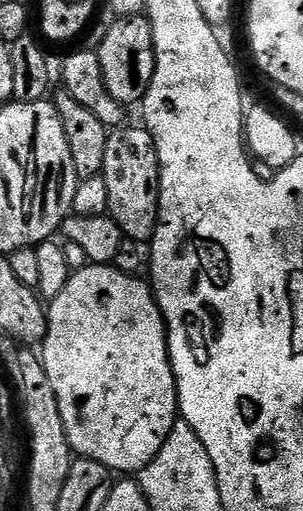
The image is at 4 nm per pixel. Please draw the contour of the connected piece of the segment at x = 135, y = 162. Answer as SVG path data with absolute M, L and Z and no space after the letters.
M120 125L114 128L107 136L105 161L101 172L105 181L105 190L109 193L107 214L111 216L111 220L121 229L123 236L133 241L150 244L159 220L159 158L157 157L157 145L146 126L127 126Z

